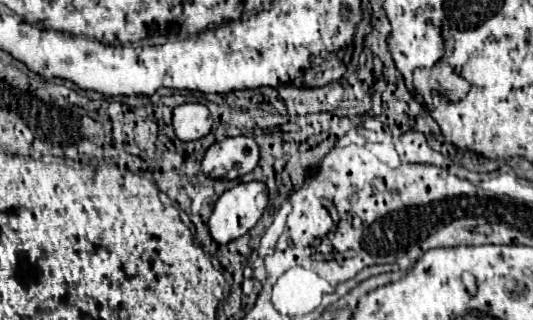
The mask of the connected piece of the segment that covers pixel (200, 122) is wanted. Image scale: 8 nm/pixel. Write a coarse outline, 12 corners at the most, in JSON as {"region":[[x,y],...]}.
{"region":[[202,103],[174,109],[174,133],[196,141],[210,133],[212,117]]}

